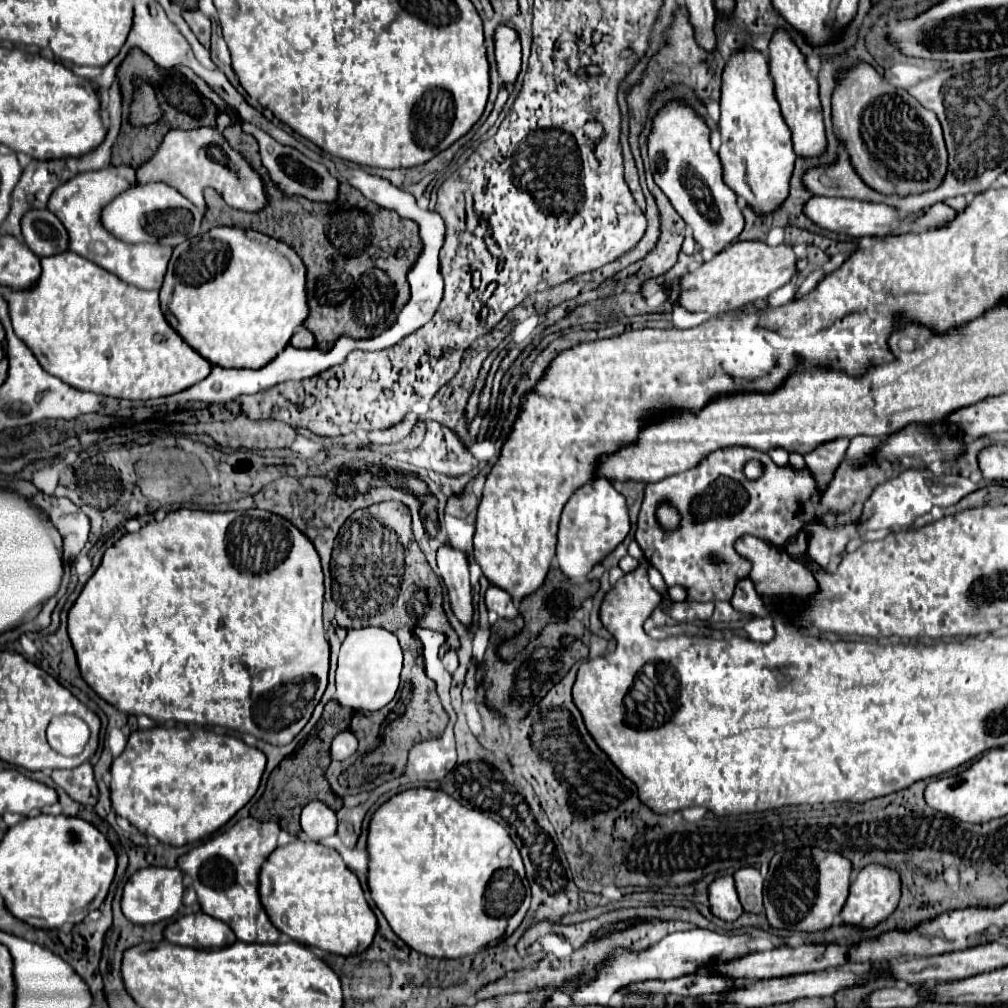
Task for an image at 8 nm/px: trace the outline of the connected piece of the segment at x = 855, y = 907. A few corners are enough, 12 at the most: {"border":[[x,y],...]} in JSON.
{"border":[[883,866],[859,870],[841,922],[875,928],[897,908],[899,878]]}

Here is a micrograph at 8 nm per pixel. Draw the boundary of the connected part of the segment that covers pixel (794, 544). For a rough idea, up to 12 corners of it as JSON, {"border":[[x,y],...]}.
{"border":[[801,531],[787,544],[794,558],[807,559],[807,534]]}

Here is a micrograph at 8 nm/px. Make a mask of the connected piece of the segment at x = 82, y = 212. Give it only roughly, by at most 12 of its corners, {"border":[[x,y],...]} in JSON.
{"border":[[131,166],[77,174],[47,208],[69,248],[159,290],[173,248],[121,244],[101,208],[135,184]]}

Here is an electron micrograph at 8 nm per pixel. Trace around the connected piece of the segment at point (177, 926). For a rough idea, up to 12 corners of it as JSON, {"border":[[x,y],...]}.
{"border":[[203,912],[179,916],[165,940],[199,950],[225,948],[237,938]]}

